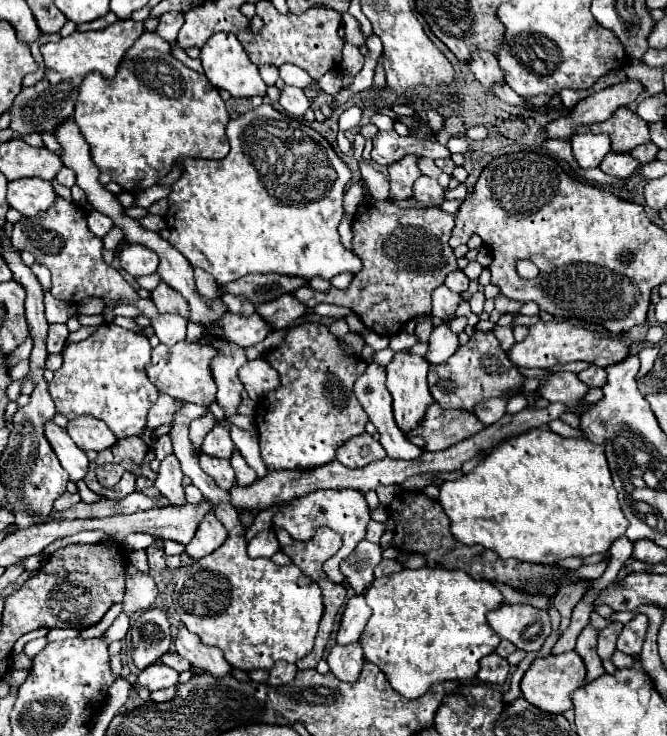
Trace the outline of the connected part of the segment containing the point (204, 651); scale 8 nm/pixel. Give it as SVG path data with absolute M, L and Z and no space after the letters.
M178 624L178 634L174 638L174 648L192 666L196 666L200 670L206 670L206 672L214 674L216 678L222 678L222 674L230 674L230 664L224 660L222 650L202 644L200 638L196 634L190 634L186 630L186 626L182 626L182 624Z

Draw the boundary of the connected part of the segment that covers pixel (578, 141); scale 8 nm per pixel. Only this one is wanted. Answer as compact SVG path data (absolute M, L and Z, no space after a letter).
M576 134L572 138L574 158L582 168L596 168L610 152L610 138L606 134Z

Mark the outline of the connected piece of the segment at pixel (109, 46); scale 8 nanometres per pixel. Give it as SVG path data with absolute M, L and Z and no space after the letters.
M118 20L116 24L112 24L104 30L74 32L66 38L60 38L58 42L48 42L48 44L40 46L40 52L42 52L44 64L46 64L44 78L30 88L22 86L20 94L14 98L14 102L8 110L10 112L8 128L14 130L20 138L26 134L32 134L32 132L54 134L54 130L72 116L82 78L94 70L106 78L112 78L116 74L118 64L122 62L122 56L140 36L142 36L142 22Z

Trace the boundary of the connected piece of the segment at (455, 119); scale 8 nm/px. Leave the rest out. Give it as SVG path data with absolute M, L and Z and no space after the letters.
M450 116L446 120L446 132L448 134L460 134L464 130L466 130L466 126L464 126L464 118L462 116Z

